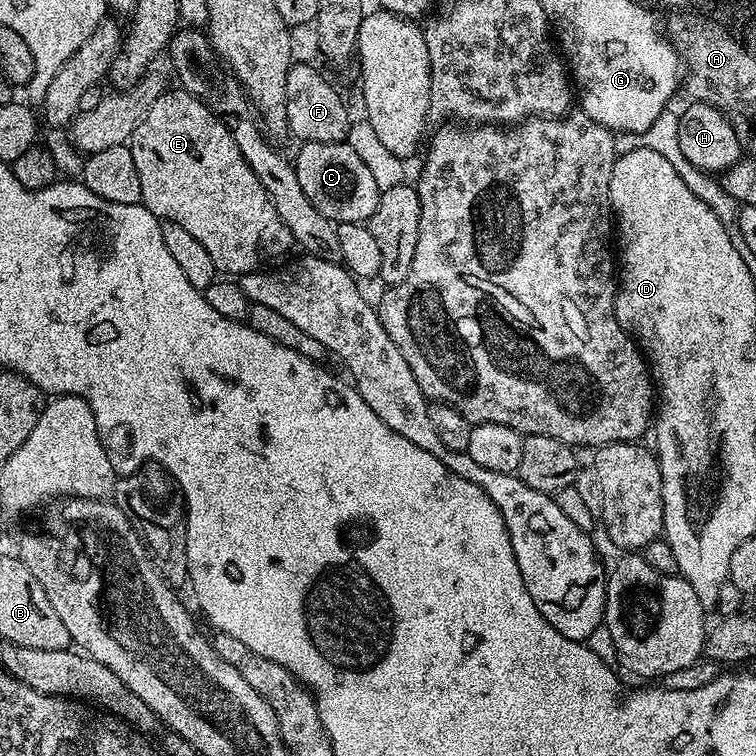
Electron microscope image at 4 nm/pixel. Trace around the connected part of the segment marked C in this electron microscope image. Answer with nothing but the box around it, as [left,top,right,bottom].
[294,142,381,224]

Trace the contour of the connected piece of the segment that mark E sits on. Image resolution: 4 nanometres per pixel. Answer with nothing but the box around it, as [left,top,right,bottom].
[130,91,294,278]

